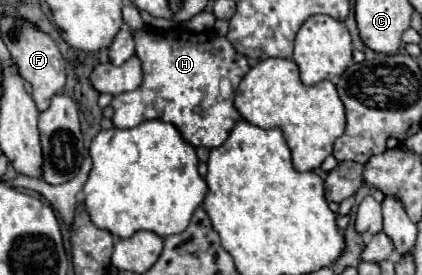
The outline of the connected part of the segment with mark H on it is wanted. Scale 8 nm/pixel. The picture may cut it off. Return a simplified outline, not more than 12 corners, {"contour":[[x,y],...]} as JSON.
{"contour":[[134,32],[140,88],[114,126],[174,124],[218,148],[242,118],[220,98],[250,70],[214,32]]}

